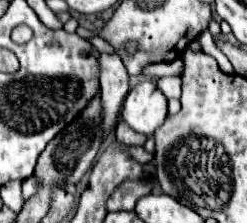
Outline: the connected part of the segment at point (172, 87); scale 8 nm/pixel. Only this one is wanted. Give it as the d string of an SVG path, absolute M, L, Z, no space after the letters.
M170 75L170 77L160 77L156 81L158 89L168 97L168 99L178 99L180 97L180 77L178 75Z

